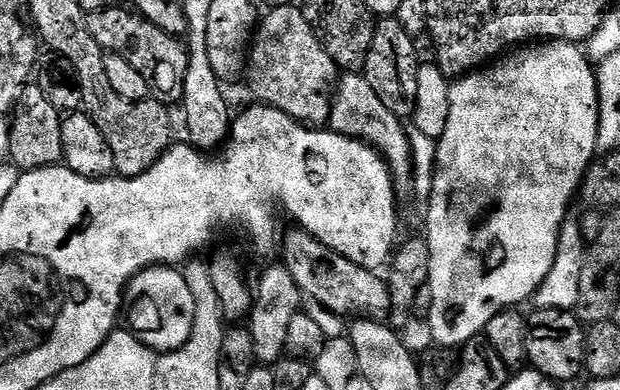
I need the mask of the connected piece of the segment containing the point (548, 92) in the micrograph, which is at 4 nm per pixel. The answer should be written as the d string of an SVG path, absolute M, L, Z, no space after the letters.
M565 40L535 42L530 46L520 47L474 72L460 76L451 84L449 122L445 125L445 134L437 142L433 190L431 191L431 199L425 204L425 208L427 208L425 239L429 246L427 284L433 294L429 323L431 323L431 336L435 339L432 341L436 345L452 350L458 349L476 339L480 333L487 329L489 322L493 322L493 318L498 312L503 312L506 308L515 308L522 300L530 301L534 297L541 282L545 282L549 270L553 270L553 262L557 258L557 250L559 249L559 232L568 219L567 207L570 206L574 196L576 199L583 177L586 176L587 169L596 159L598 148L599 81L588 53L578 44L568 44Z

